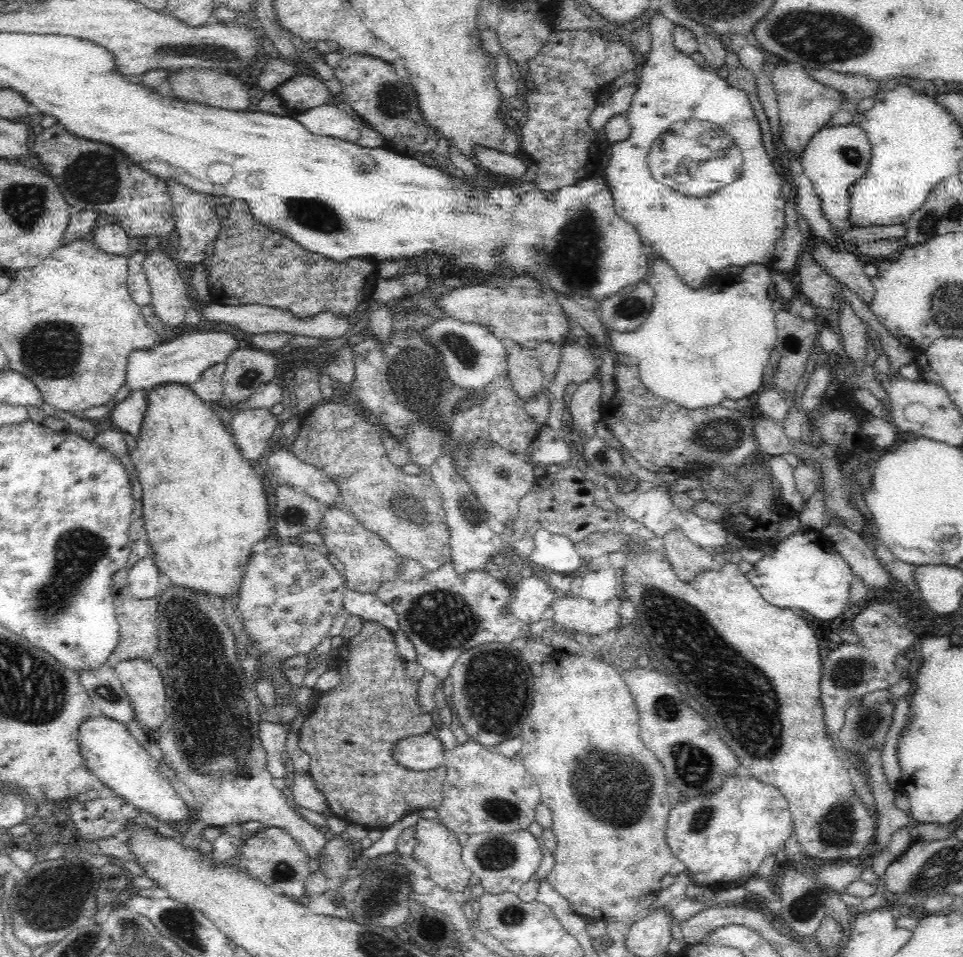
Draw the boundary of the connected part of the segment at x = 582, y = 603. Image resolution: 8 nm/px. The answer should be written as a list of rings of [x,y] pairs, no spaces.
[[[561,595],[549,606],[554,612],[556,628],[564,628],[576,634],[601,635],[614,629],[620,621],[618,608],[621,597],[610,599],[604,606],[596,606],[584,598],[572,595]]]

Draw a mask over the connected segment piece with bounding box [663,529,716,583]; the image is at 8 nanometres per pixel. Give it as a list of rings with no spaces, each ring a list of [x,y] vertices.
[[[672,529],[663,536],[664,550],[672,570],[680,580],[689,583],[699,572],[716,566],[711,550],[703,550],[690,541],[680,529]]]

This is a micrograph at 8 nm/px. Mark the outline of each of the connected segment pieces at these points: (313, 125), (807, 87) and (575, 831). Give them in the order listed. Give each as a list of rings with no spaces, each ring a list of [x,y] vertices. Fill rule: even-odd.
[[[326,103],[292,116],[315,135],[340,138],[352,144],[357,144],[360,138],[361,123],[336,105]]]
[[[786,63],[785,66],[774,68],[770,72],[770,79],[777,96],[778,118],[780,119],[778,134],[782,143],[788,147],[788,151],[800,159],[810,139],[828,124],[832,112],[840,108],[840,104],[844,102],[842,98],[844,94],[816,82],[810,77],[808,70],[795,63]]]
[[[554,650],[549,660],[542,664],[542,676],[535,678],[532,706],[520,735],[524,744],[522,744],[517,758],[520,758],[526,771],[536,780],[540,788],[542,804],[546,804],[552,812],[551,829],[557,840],[557,848],[552,853],[555,865],[547,875],[547,882],[555,892],[558,892],[571,904],[574,912],[581,917],[587,916],[587,918],[599,920],[603,922],[604,926],[606,922],[628,924],[635,914],[638,914],[640,910],[648,909],[650,904],[658,899],[661,890],[659,881],[662,878],[668,874],[676,876],[685,870],[684,866],[674,866],[680,862],[674,860],[672,851],[666,843],[667,819],[672,806],[668,802],[666,782],[662,786],[664,770],[662,770],[662,764],[656,760],[656,756],[652,752],[648,752],[648,748],[644,746],[644,742],[640,738],[639,714],[633,696],[621,677],[621,670],[612,663],[604,662],[598,655],[594,656],[586,651],[583,651],[581,655],[575,655],[566,651]]]

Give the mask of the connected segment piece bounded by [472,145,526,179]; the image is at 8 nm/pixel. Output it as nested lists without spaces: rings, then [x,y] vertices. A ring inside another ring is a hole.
[[[482,145],[472,149],[474,160],[482,169],[498,174],[512,175],[516,179],[525,173],[526,165],[517,156],[504,154],[504,151],[492,150]]]

